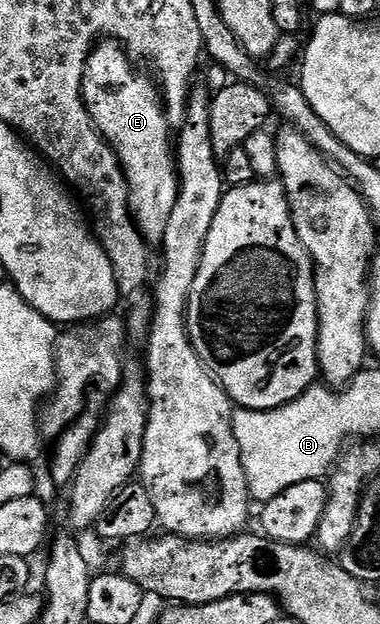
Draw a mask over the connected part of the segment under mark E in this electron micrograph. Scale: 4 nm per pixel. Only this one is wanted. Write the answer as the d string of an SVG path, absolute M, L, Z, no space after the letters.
M105 38L89 53L83 74L81 93L93 125L101 132L102 138L113 147L121 167L125 169L125 181L129 187L129 210L133 221L141 231L141 237L150 245L160 245L163 234L167 234L167 218L177 197L177 174L175 171L175 152L171 147L171 125L165 115L165 105L159 95L159 88L152 79L136 72L134 61L120 44Z

